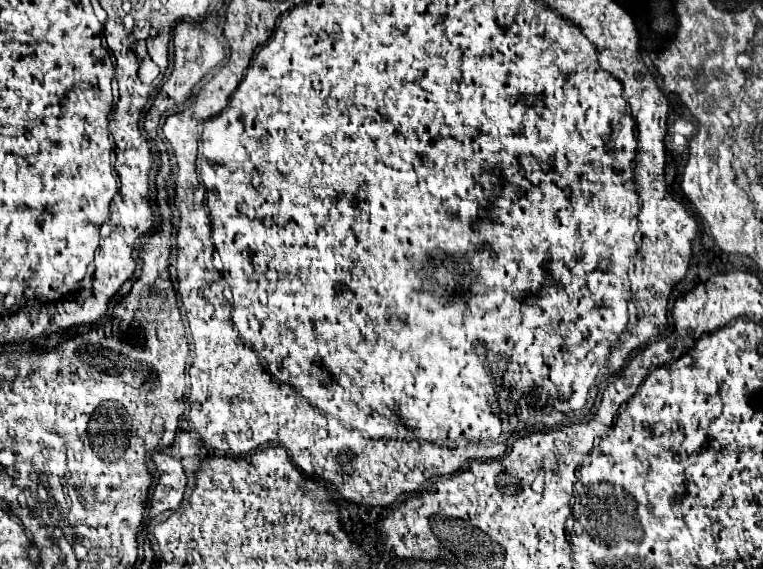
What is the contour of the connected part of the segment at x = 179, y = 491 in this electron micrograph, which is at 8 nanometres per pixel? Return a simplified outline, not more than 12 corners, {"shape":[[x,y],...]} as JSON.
{"shape":[[152,453],[160,513],[178,509],[186,489],[180,461]]}

